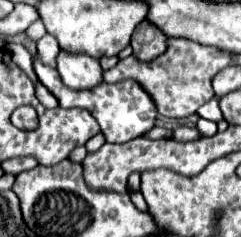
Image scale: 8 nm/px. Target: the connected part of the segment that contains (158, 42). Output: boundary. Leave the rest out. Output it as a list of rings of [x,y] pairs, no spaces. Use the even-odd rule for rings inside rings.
[[[140,23],[132,33],[134,57],[138,57],[140,61],[152,61],[168,49],[166,39],[168,37],[162,31],[158,31],[158,27],[152,27],[152,23]]]

